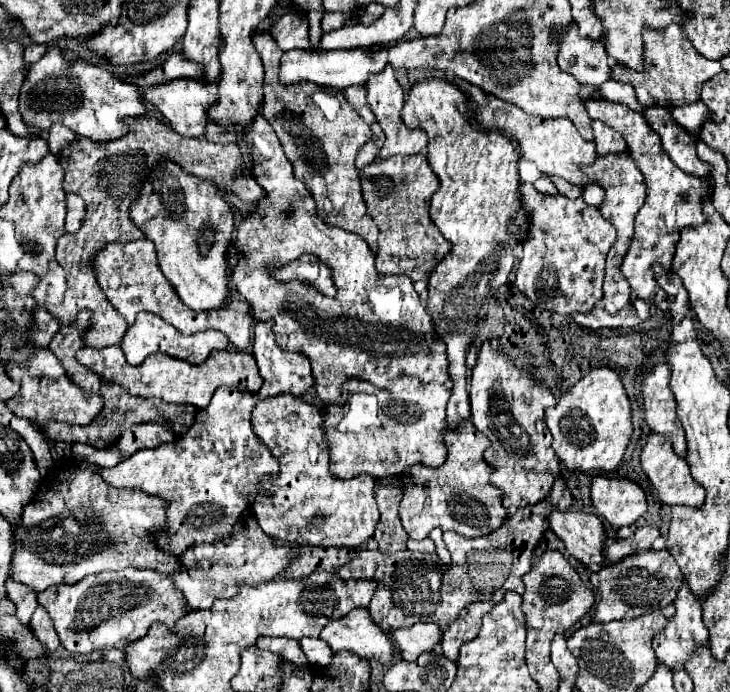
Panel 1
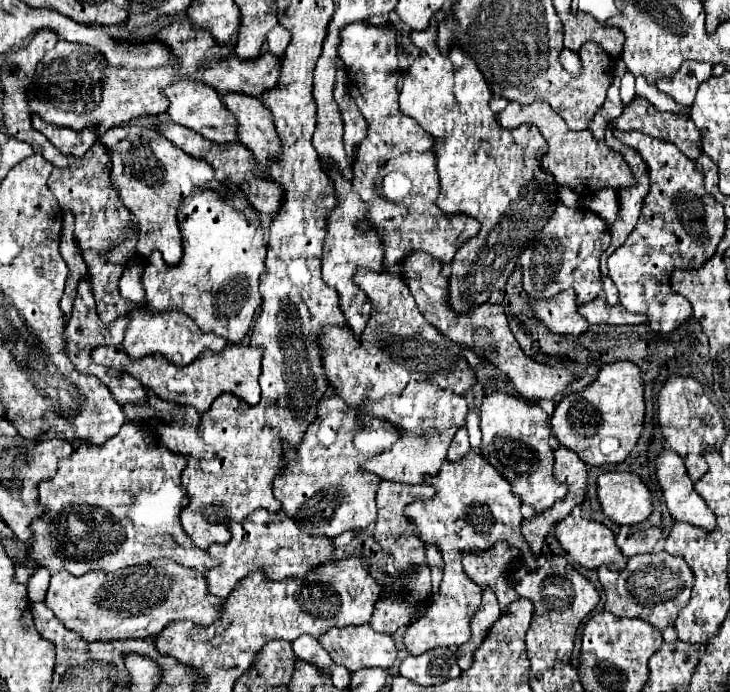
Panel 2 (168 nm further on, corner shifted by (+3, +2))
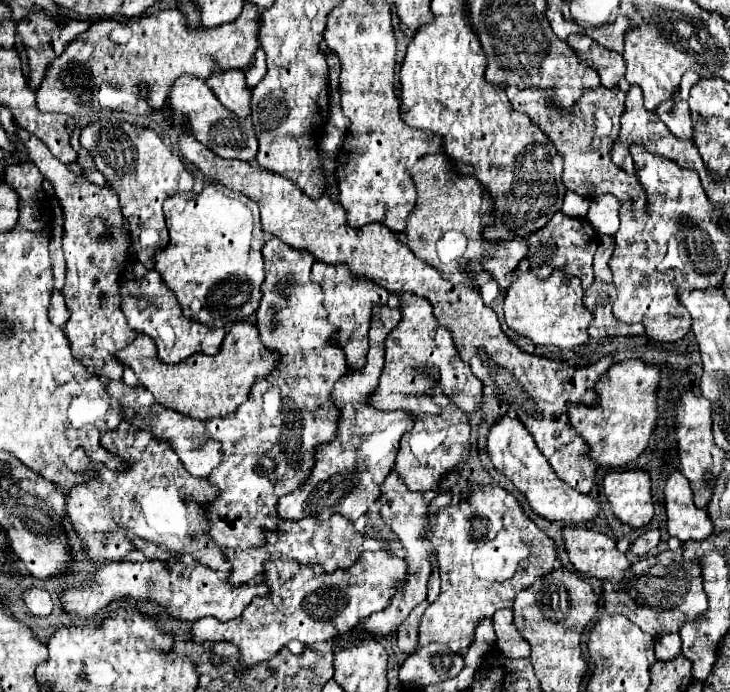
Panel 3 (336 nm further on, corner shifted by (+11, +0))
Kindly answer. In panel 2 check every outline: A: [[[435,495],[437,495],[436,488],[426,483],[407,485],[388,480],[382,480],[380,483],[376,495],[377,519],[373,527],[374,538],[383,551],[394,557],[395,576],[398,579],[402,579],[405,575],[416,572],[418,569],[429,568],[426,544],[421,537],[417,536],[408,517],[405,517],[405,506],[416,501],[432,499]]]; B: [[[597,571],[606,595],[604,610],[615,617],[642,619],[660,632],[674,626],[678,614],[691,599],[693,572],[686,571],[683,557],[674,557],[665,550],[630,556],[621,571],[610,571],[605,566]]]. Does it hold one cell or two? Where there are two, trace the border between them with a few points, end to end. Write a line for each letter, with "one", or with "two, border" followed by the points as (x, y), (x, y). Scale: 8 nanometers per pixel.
A: one
B: one

